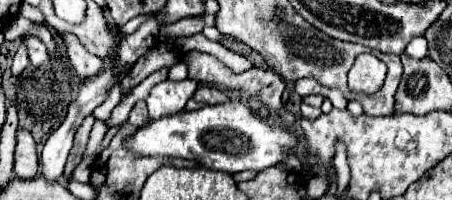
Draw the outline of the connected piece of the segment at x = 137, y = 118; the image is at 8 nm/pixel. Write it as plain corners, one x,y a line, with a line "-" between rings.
138,101
138,103
134,105
134,109
130,111
128,123
132,123
132,125
140,127
140,125
144,125
146,121
148,121
148,113
146,113
146,103
144,103
144,101

